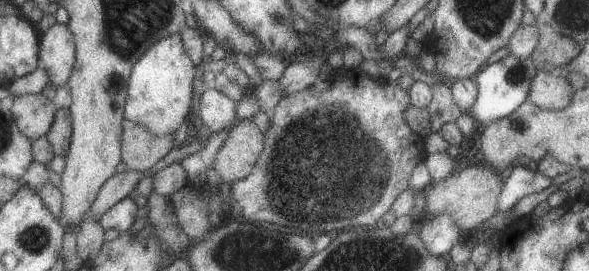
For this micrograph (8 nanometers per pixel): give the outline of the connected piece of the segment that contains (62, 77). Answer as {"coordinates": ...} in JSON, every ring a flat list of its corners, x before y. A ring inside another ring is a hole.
{"coordinates":[[56,23,43,36,43,65,57,89,70,84,78,66,78,44,69,24]]}

